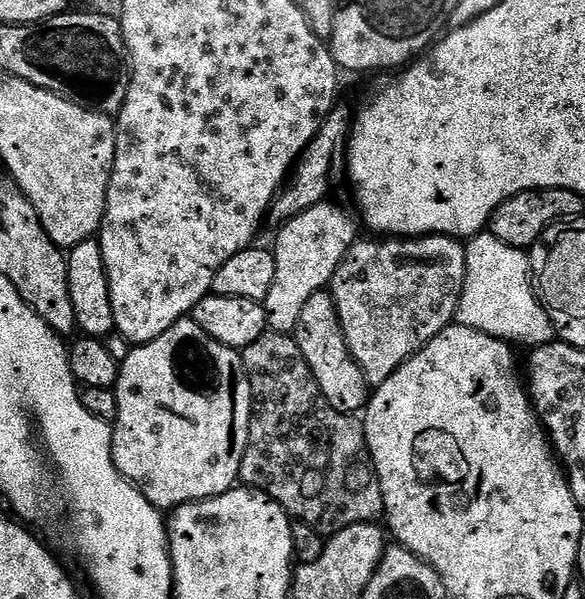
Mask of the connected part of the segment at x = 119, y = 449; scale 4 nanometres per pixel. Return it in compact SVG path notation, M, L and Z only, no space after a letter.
M185 319L174 323L174 327L170 327L170 331L166 331L162 335L158 335L158 339L145 345L133 347L127 359L120 362L120 374L116 380L114 392L118 411L112 425L112 458L122 476L131 481L136 486L137 491L151 505L155 505L161 511L171 511L191 501L205 501L211 497L222 495L233 489L240 481L240 464L242 463L242 455L248 446L248 432L252 418L250 379L244 369L243 356L237 350L218 343L218 339L210 339L210 335L206 335L206 331L202 331L202 327L198 327L196 321Z

